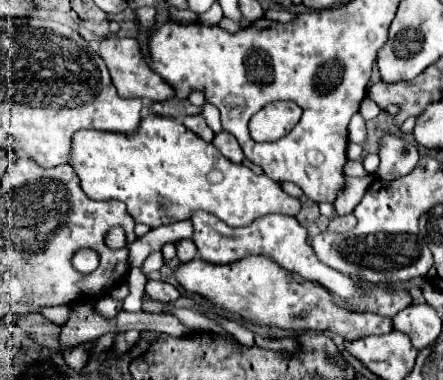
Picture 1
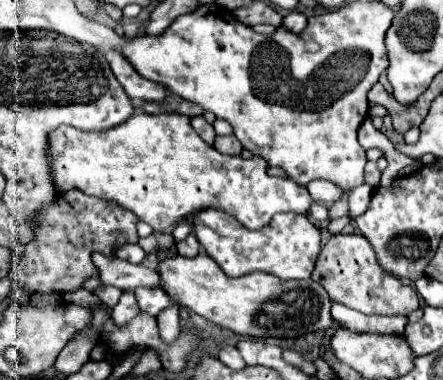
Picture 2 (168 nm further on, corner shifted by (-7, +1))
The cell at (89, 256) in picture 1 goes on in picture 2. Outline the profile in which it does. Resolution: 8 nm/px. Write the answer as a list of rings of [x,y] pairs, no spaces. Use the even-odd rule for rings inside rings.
[[[97,251],[91,253],[92,262],[99,267],[99,277],[105,285],[131,291],[135,287],[161,287],[161,275],[143,265],[131,265],[119,257],[106,257]]]

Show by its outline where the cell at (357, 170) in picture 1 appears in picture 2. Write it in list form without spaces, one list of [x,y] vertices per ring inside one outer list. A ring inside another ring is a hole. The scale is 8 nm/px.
[[[368,161],[365,166],[365,183],[372,189],[376,189],[379,186],[381,179],[381,171],[378,169],[376,163]]]

